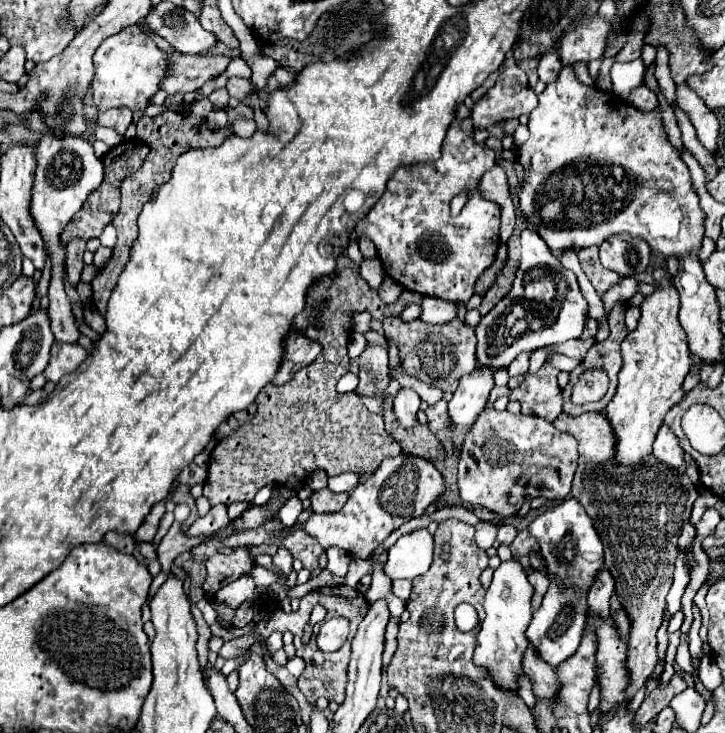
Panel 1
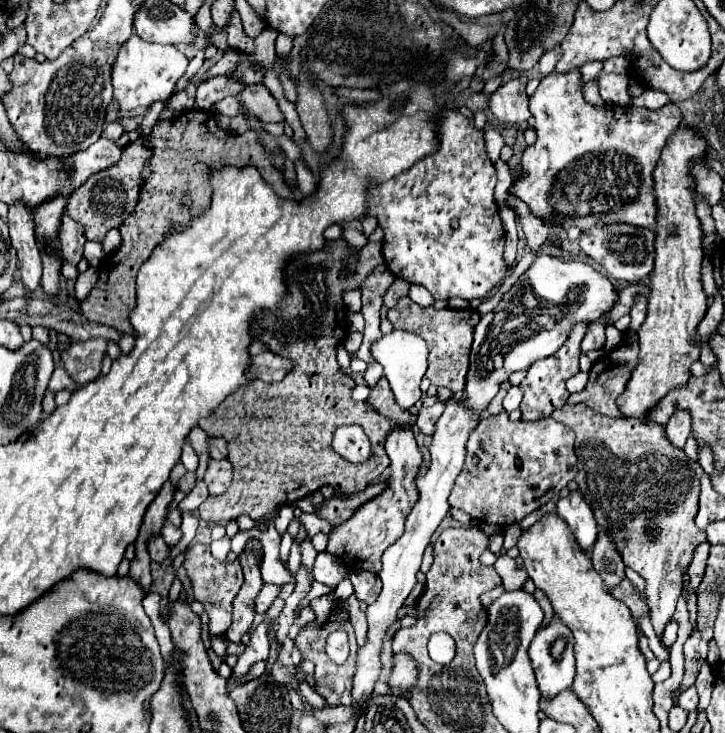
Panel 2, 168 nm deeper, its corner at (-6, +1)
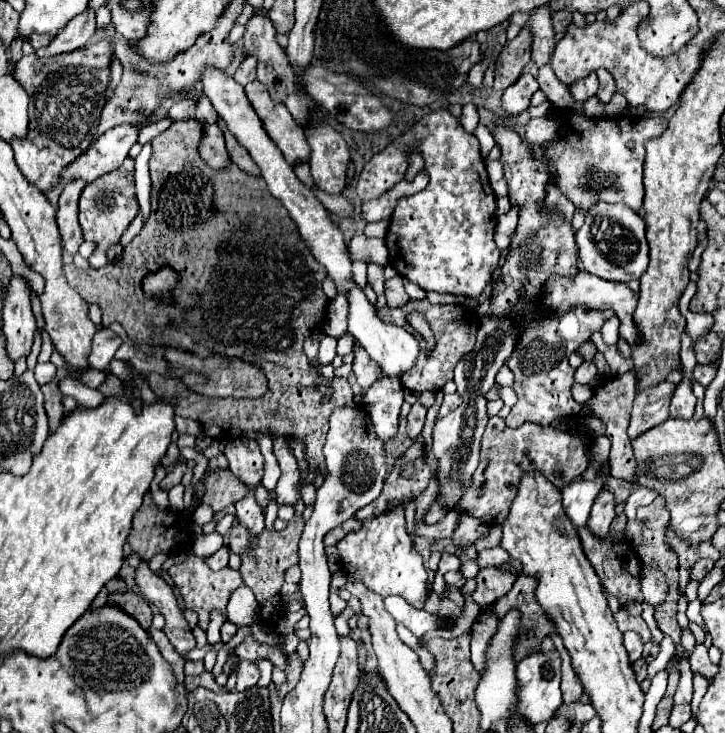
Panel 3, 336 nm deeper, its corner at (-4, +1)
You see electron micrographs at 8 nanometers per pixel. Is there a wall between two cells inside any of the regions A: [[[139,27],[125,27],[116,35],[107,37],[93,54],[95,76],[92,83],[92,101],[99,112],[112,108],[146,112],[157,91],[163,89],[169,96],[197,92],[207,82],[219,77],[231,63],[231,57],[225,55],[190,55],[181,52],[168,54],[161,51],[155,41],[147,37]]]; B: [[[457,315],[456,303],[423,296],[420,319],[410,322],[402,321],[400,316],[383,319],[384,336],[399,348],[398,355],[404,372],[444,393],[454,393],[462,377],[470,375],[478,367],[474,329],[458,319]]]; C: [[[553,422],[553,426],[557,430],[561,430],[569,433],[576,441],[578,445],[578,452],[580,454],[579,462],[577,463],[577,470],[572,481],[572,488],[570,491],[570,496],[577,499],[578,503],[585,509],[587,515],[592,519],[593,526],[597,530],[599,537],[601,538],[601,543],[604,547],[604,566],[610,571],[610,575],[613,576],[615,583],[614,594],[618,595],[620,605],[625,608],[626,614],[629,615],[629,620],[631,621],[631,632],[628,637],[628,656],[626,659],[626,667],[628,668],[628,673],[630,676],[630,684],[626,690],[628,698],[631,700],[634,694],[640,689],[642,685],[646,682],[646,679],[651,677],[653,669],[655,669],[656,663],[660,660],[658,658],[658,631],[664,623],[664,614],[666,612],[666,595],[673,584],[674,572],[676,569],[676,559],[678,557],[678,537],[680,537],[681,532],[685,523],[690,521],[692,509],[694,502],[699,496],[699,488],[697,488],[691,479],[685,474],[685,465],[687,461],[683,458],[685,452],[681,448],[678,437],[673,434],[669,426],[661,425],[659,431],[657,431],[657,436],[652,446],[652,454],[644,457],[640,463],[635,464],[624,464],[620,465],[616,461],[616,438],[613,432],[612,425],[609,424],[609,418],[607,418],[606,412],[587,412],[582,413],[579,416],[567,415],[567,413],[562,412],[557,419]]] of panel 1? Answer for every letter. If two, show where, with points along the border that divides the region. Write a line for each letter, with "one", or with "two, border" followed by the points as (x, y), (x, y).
A: two, border (168, 54), (167, 56), (171, 62), (167, 68), (167, 74), (161, 82), (161, 89)
B: two, border (456, 318), (441, 323), (429, 323), (420, 319)
C: two, border (652, 453), (659, 461), (675, 468), (683, 467)

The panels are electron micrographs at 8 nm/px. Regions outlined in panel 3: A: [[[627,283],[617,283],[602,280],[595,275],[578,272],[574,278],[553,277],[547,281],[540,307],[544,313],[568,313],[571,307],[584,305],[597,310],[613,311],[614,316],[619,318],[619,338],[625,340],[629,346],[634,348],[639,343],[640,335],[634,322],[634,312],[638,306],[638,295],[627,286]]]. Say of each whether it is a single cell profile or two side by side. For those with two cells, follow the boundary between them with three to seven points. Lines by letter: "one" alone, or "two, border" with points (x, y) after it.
A: one

